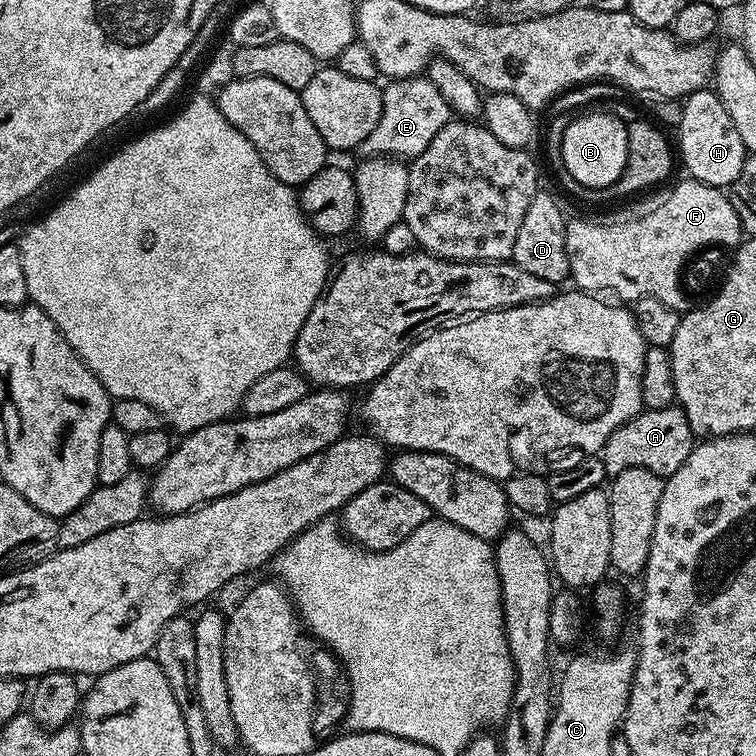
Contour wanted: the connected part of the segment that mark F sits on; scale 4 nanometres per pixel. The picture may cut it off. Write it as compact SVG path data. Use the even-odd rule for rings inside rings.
M691 178L684 181L665 198L664 204L657 206L645 216L633 220L620 220L617 224L595 224L592 220L572 220L566 223L566 250L570 258L570 280L577 289L589 294L604 294L604 291L617 292L624 302L635 302L640 296L656 296L666 306L684 313L684 300L676 292L676 264L684 260L684 252L711 240L725 240L726 248L735 249L745 235L738 214L734 210L729 193Z

